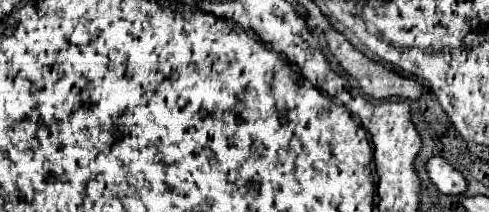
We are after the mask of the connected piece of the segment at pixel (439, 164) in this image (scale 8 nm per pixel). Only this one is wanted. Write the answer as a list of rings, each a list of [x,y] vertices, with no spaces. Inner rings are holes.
[[[440,156],[430,158],[430,162],[428,162],[428,176],[436,184],[436,188],[440,192],[444,192],[444,194],[458,196],[458,194],[466,192],[466,180],[464,180],[464,176],[458,170],[454,170]]]

